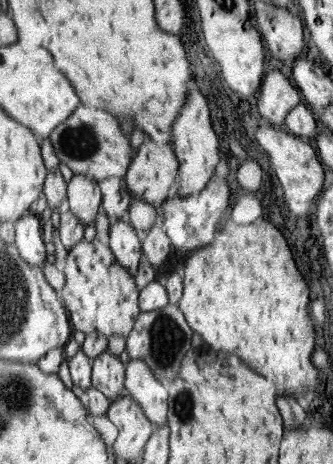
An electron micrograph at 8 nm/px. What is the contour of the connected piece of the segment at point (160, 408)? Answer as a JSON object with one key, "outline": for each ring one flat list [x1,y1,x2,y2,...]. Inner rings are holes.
{"outline":[[131,359,126,364,124,388,139,403,153,426,168,424,169,393,141,359]]}

